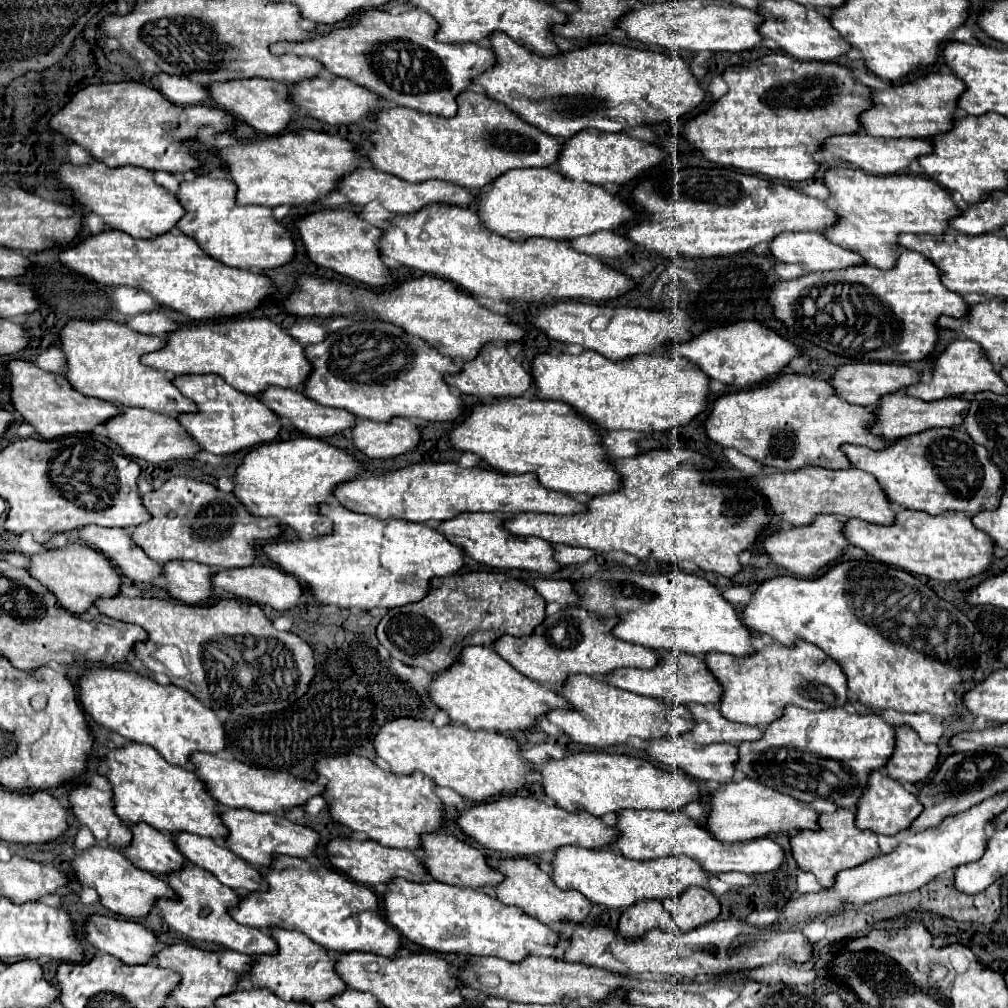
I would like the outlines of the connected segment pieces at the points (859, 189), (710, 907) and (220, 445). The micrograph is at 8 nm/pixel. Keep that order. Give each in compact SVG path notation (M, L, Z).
M830 168L824 176L832 198L828 206L840 214L838 226L824 230L824 236L838 246L860 254L868 264L876 268L894 268L898 258L898 236L902 232L934 234L942 236L950 228L950 220L960 216L960 208L954 204L952 194L930 178L922 176L872 176L864 170Z
M704 888L686 890L680 896L680 900L674 902L674 906L666 904L666 908L672 912L680 934L692 932L698 926L704 926L704 924L712 922L720 914L718 898Z
M188 374L188 378L176 378L176 388L182 390L184 396L196 402L198 414L182 414L178 422L196 438L202 450L212 454L236 454L240 450L250 450L266 442L274 442L280 434L280 420L278 416L264 406L258 398L252 398L248 394L240 394L238 390L232 390L222 378L216 378L214 374Z

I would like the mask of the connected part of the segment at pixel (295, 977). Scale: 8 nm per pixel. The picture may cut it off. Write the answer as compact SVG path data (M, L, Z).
M272 928L272 938L278 942L278 954L254 958L252 968L248 970L248 974L244 974L246 978L252 980L252 984L272 990L286 1002L290 1000L294 1002L332 1000L336 994L342 994L344 990L348 990L346 982L334 970L336 958L330 956L330 952L324 950L320 944L312 942L304 934L296 934L292 930L284 932L280 928Z

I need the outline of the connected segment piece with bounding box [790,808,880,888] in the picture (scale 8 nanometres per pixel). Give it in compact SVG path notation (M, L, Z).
M838 808L834 814L820 814L820 830L796 832L796 836L790 838L790 844L798 866L804 872L814 874L822 888L832 888L834 878L840 870L864 864L872 860L880 850L876 834L872 834L870 830L858 830L854 824L854 814L846 808Z

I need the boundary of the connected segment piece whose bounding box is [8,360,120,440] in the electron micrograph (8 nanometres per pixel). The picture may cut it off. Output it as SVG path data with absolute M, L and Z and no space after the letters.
M12 360L8 364L8 376L12 386L14 408L28 424L34 426L34 430L44 440L54 440L70 434L90 434L98 424L104 424L120 414L120 410L112 402L82 396L62 374L44 372L32 362Z

